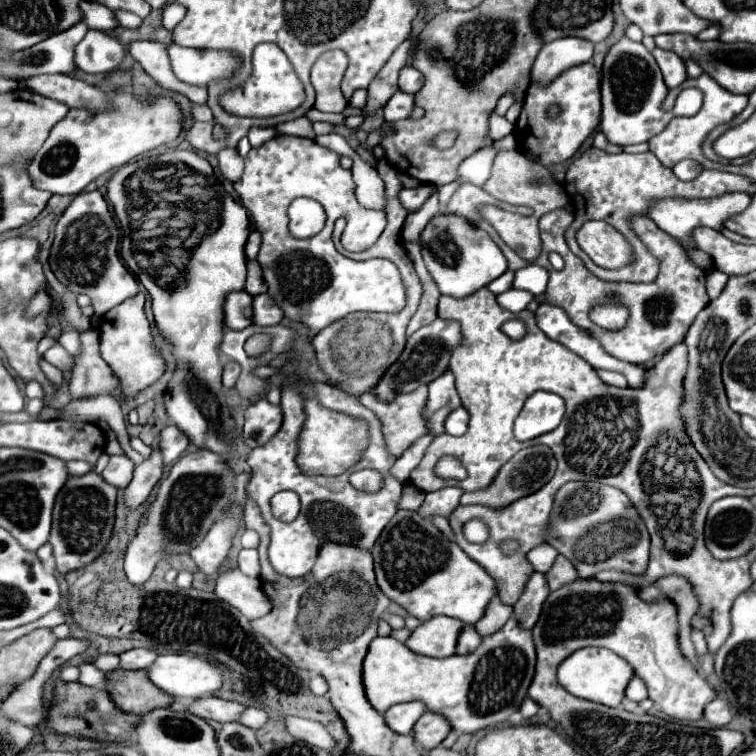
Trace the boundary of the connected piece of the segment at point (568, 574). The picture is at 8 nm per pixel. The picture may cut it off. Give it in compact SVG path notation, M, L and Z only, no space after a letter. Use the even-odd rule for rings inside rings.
M558 555L556 561L554 561L554 565L550 567L550 571L546 573L546 581L548 581L548 587L552 591L560 589L564 583L568 583L568 581L572 581L576 577L578 577L576 569L572 567L572 563L564 555Z

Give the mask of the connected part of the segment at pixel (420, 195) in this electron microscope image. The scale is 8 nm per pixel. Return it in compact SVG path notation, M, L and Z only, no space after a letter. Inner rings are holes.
M420 185L416 189L402 189L400 191L400 201L408 211L416 211L432 193L436 191L434 185Z

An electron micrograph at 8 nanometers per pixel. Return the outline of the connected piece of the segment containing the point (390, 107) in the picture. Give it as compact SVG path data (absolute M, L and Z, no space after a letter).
M396 91L392 95L392 99L386 103L384 107L384 119L388 123L394 123L394 121L402 121L410 115L414 107L414 95L408 95L408 93L402 93L402 91Z

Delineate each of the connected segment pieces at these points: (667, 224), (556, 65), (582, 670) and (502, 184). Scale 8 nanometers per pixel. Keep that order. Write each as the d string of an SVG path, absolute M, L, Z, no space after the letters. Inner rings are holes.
M732 193L732 195L718 195L716 199L656 199L656 203L652 203L652 211L648 211L648 217L668 235L684 241L684 235L690 235L694 227L698 225L708 225L712 229L722 229L722 223L744 211L744 207L750 203L748 195L740 195L740 193Z
M564 37L546 43L532 65L532 83L548 85L568 67L576 67L578 63L590 61L592 53L594 43L578 37Z
M586 647L576 653L572 653L568 659L564 659L558 667L558 681L564 685L566 691L570 691L576 697L602 703L608 707L618 707L624 701L624 689L634 677L632 667L628 661L608 649L598 647Z
M514 149L514 151L498 151L498 159L494 159L494 165L492 165L492 175L482 185L482 189L488 191L498 201L504 201L504 203L510 203L510 205L526 205L526 207L534 209L531 216L520 215L520 241L518 241L518 245L508 245L520 257L522 257L522 217L538 217L539 221L539 218L544 213L556 211L556 209L560 209L560 207L564 207L568 203L566 191L562 189L560 183L556 183L552 179L552 175L548 173L548 169L544 165L542 165L542 185L534 183L536 175L538 175L538 167L534 163L530 163L518 149Z

